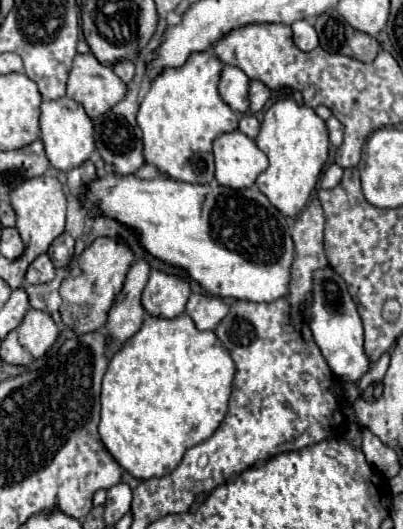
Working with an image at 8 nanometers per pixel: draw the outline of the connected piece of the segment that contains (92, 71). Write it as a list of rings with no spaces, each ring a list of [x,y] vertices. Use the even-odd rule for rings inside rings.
[[[91,52],[73,58],[67,96],[83,104],[89,118],[105,114],[111,106],[123,100],[125,90],[123,80],[109,66],[99,64]]]

